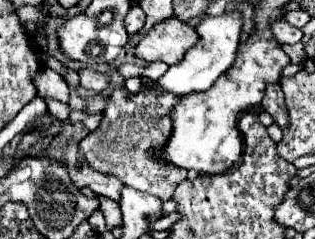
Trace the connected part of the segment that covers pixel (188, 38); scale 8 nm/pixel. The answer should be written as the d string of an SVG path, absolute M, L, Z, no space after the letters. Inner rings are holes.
M171 16L169 20L151 28L147 36L135 46L135 54L147 62L165 62L165 64L179 64L189 48L199 42L197 30L187 22L177 20Z

